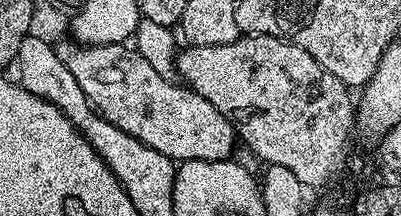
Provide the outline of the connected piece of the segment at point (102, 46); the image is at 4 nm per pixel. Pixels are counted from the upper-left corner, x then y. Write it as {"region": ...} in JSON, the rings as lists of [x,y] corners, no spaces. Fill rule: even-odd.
{"region":[[[97,43],[94,45],[75,45],[72,51],[64,50],[63,59],[67,62],[69,73],[77,77],[77,85],[89,97],[91,106],[107,119],[117,129],[129,133],[129,137],[137,137],[149,149],[157,149],[157,153],[165,153],[172,161],[184,159],[200,159],[201,161],[221,161],[234,156],[235,143],[237,147],[237,128],[234,123],[226,119],[205,97],[196,91],[172,80],[166,75],[157,73],[145,57],[127,43]]]}

